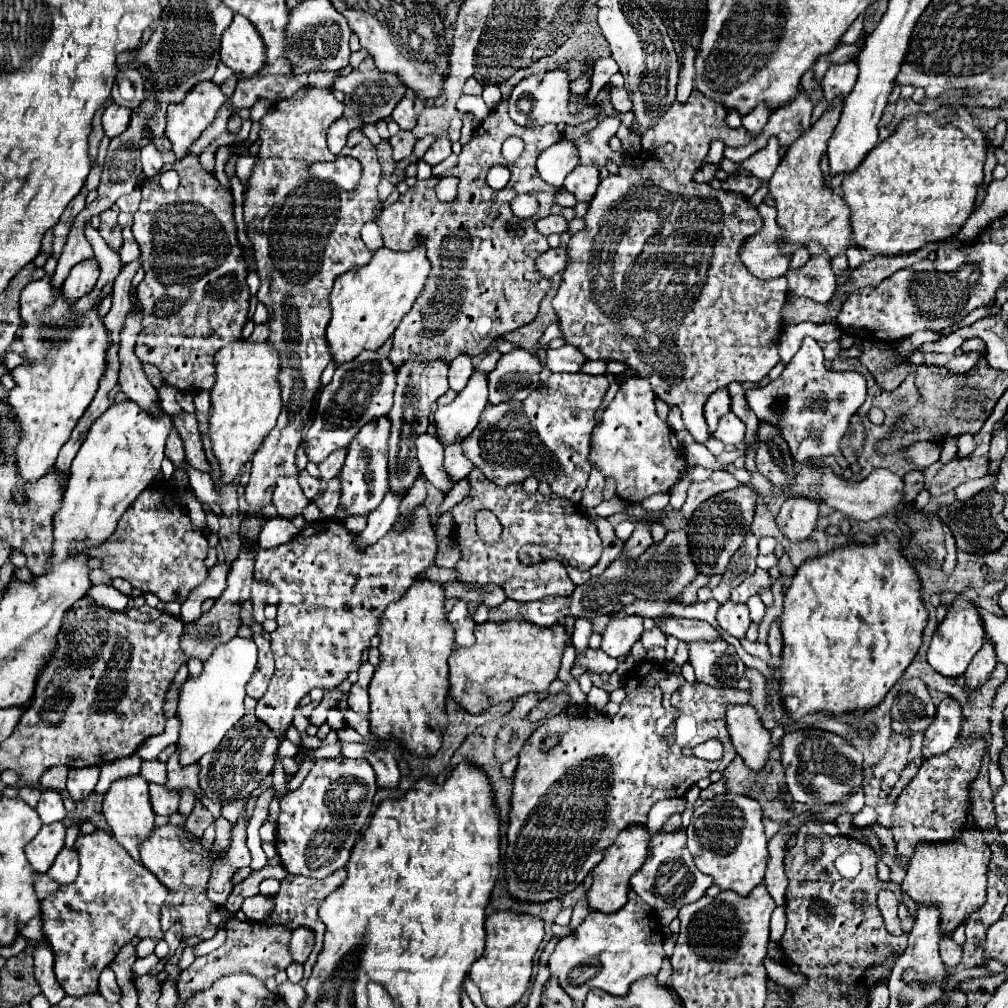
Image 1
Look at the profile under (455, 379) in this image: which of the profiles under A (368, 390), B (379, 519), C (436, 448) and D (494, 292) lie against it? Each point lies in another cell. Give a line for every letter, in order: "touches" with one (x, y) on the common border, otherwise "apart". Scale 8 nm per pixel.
A: apart
B: apart
C: apart
D: touches (460, 354)

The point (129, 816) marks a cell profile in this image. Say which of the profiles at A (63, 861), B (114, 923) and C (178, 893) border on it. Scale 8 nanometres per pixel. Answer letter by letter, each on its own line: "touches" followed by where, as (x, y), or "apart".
A: apart
B: touches (124, 849)
C: touches (142, 843)

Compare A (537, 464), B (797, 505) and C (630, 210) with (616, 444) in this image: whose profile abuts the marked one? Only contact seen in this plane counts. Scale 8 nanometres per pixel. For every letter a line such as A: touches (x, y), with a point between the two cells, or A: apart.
A: touches (589, 446)
B: apart
C: touches (650, 384)

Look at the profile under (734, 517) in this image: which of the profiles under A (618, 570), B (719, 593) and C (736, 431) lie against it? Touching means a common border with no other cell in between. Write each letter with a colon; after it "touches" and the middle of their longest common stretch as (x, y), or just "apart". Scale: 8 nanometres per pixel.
A: touches (690, 551)
B: touches (734, 552)
C: apart

